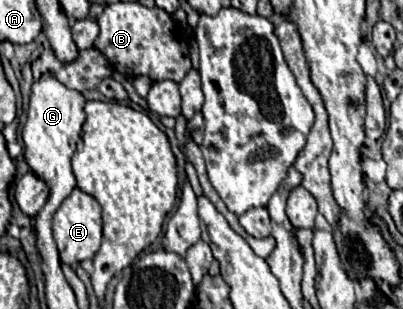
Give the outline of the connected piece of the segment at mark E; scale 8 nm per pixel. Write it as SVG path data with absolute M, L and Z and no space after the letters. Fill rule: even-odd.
M74 188L72 196L68 196L68 200L64 200L64 204L58 208L56 216L54 216L54 240L58 244L58 252L60 252L60 260L68 266L76 266L82 260L92 260L94 254L100 248L100 240L102 240L102 218L100 218L100 204L80 192L78 188Z

